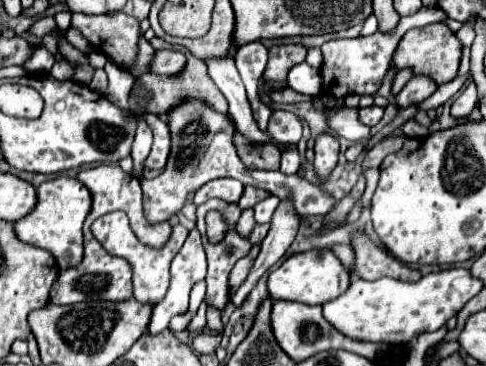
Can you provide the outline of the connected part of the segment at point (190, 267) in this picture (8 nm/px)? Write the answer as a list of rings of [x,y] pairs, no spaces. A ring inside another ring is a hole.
[[[194,228],[189,232],[185,245],[171,263],[169,291],[153,309],[149,333],[159,333],[167,329],[171,317],[187,311],[189,291],[197,281],[205,279],[205,273],[207,273],[207,261],[205,261],[202,237],[198,229]]]

